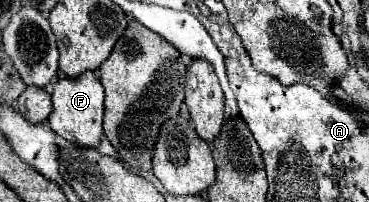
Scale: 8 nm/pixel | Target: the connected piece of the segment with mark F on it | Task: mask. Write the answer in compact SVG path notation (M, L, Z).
M84 72L82 78L56 78L52 84L54 110L48 118L52 130L64 140L78 146L96 146L102 138L102 116L104 116L104 88L94 72Z

